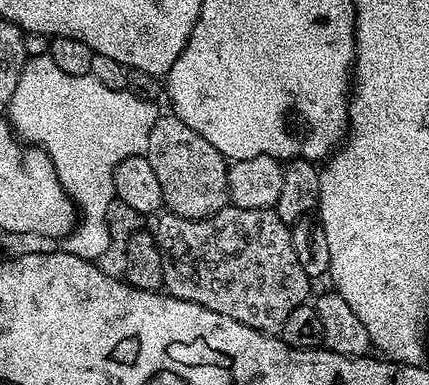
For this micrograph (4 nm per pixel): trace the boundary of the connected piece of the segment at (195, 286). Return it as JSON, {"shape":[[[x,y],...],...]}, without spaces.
{"shape":[[[228,203],[212,217],[178,217],[167,211],[159,219],[153,225],[153,232],[161,251],[163,289],[171,296],[209,307],[209,311],[217,311],[217,315],[229,315],[229,319],[237,319],[237,323],[245,323],[245,327],[272,335],[283,330],[289,314],[308,300],[312,278],[301,271],[297,251],[293,251],[291,230],[274,209],[246,209]]]}

